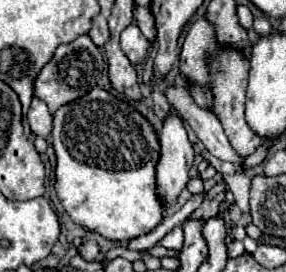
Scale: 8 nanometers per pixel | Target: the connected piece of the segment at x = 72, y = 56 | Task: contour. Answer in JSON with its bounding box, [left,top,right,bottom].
[33,34,103,114]

